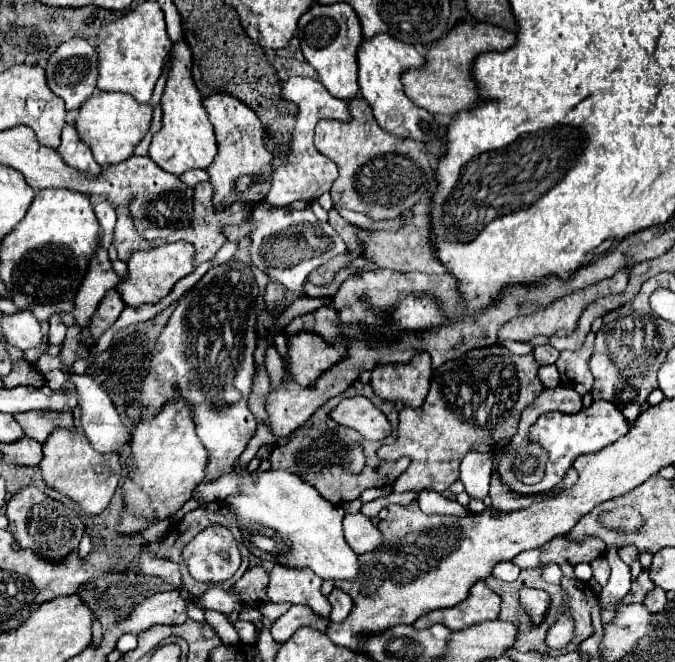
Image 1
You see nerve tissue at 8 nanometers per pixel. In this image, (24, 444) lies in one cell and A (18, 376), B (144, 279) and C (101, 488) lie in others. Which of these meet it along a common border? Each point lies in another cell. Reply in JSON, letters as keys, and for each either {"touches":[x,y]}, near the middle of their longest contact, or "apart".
{"A":"apart","B":"apart","C":{"touches":[41,453]}}

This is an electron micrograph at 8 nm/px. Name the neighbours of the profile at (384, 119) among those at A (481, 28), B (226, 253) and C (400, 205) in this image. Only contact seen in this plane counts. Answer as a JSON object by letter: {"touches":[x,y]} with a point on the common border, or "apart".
{"A":{"touches":[406,94]},"B":"apart","C":{"touches":[383,128]}}

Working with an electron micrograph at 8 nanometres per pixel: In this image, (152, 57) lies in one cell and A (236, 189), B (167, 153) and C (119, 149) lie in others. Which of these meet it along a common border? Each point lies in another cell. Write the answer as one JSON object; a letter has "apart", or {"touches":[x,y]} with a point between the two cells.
{"A":"apart","B":{"touches":[169,52]},"C":{"touches":[124,92]}}

